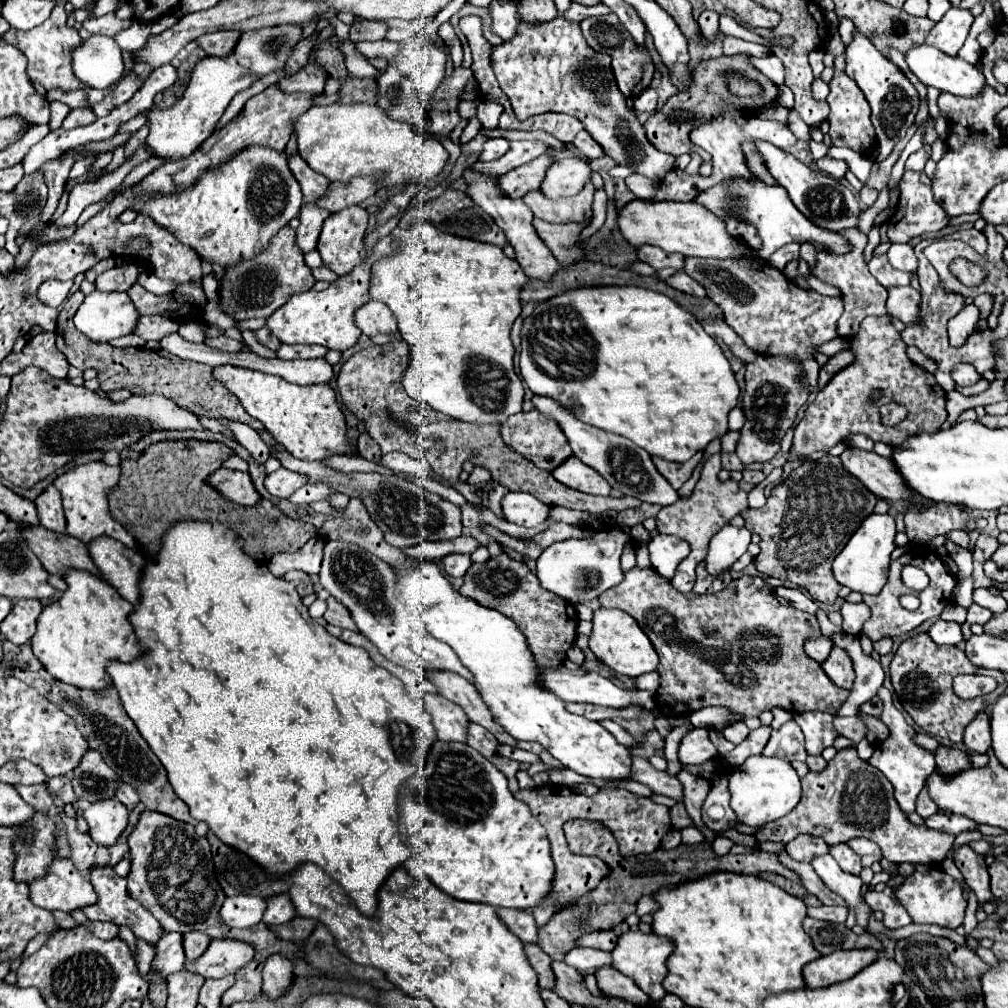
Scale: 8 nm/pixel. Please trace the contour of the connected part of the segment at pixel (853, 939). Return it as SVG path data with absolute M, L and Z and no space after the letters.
M812 917L804 919L804 931L810 935L816 949L820 947L824 949L822 955L832 953L836 945L842 945L844 949L864 949L864 947L872 947L878 951L882 949L882 941L876 935L870 935L870 933L856 935L850 929L846 929L846 925L834 925Z

